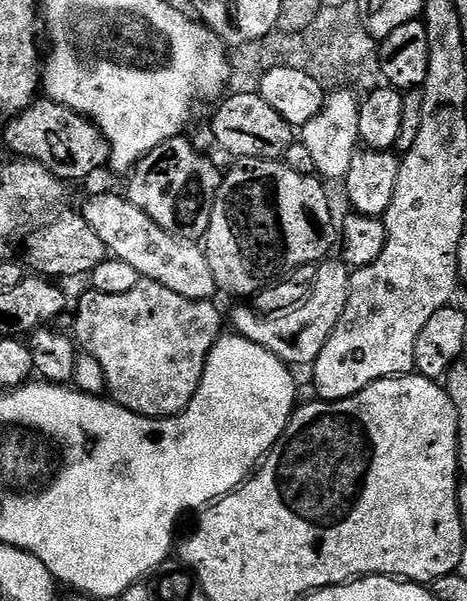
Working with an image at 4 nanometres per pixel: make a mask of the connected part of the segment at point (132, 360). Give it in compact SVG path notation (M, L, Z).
M143 279L123 295L86 291L77 305L77 318L71 333L76 344L103 367L108 396L118 405L141 417L174 417L189 406L195 391L199 391L209 352L223 335L221 313L213 304L212 300L183 299L183 295L175 295L171 287Z

